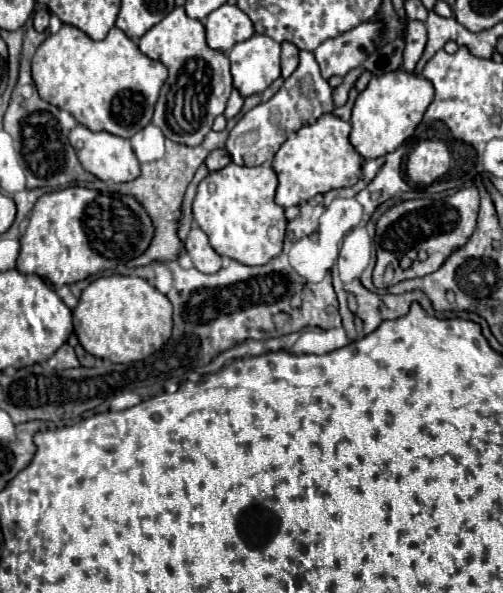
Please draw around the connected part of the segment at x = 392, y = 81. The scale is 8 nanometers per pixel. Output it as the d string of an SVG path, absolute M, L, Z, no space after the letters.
M403 70L373 76L367 88L357 96L353 106L351 144L365 160L379 158L397 150L415 132L431 100L433 84L423 76Z

